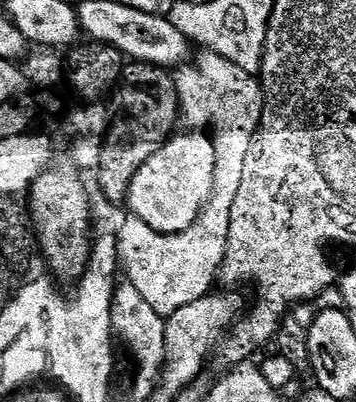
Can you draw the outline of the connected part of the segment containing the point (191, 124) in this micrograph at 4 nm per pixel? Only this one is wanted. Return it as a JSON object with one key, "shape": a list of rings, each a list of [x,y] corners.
{"shape":[[[211,50],[200,54],[195,65],[182,66],[173,80],[182,126],[189,131],[213,129],[214,177],[211,195],[200,210],[199,217],[180,233],[158,233],[132,216],[128,216],[127,222],[117,229],[119,263],[122,272],[127,272],[126,280],[137,287],[142,298],[164,319],[171,317],[173,311],[181,311],[181,307],[189,307],[189,303],[207,296],[212,292],[214,285],[211,284],[216,284],[229,235],[233,199],[237,199],[245,158],[263,117],[262,82],[254,74],[242,71],[241,67]]]}

